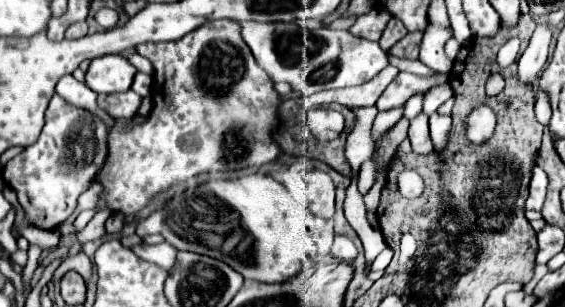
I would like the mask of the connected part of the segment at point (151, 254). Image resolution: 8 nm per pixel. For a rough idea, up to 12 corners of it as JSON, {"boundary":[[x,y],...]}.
{"boundary":[[167,242],[131,248],[141,260],[165,270],[175,264],[177,250]]}

